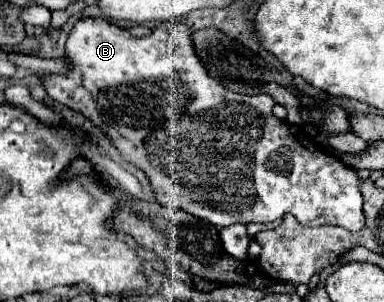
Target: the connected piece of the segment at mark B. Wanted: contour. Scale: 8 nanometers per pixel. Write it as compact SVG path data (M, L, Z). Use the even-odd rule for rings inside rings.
M83 18L80 19L69 37L67 37L67 43L65 43L65 61L69 63L71 67L71 73L69 75L45 75L41 77L43 79L43 85L45 85L45 91L47 95L53 99L53 101L59 101L63 105L67 105L69 109L73 111L79 111L83 113L93 125L97 125L109 139L111 139L111 145L121 153L123 161L135 165L137 169L141 169L149 183L151 183L151 189L157 197L157 201L165 207L171 207L171 209L183 209L191 215L197 215L199 219L205 219L207 223L213 223L217 229L223 229L223 227L229 227L233 223L269 223L269 221L275 221L275 219L281 219L285 213L291 213L301 225L325 225L325 223L331 223L331 225L341 225L349 231L359 231L363 229L365 225L365 215L363 215L363 197L361 197L361 191L359 191L359 183L361 179L357 177L357 173L349 167L345 167L339 159L333 159L333 155L327 155L325 149L321 147L305 147L303 139L309 137L305 133L303 127L299 125L293 125L293 123L287 123L287 121L281 121L277 117L273 117L271 113L271 97L269 95L239 95L239 93L233 93L229 91L227 87L223 87L221 83L217 83L213 77L207 75L205 67L201 65L201 61L197 59L195 51L193 51L193 41L191 41L191 29L183 23L163 23L159 27L153 29L151 35L147 37L133 37L127 29L115 25L104 18ZM81 73L81 85L83 89L91 95L91 103L83 103L83 95L63 95L63 93L71 93L71 91L63 91L63 79L65 77L79 77ZM167 153L171 155L173 153L173 161L167 163Z

